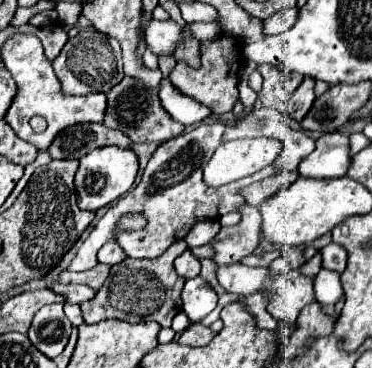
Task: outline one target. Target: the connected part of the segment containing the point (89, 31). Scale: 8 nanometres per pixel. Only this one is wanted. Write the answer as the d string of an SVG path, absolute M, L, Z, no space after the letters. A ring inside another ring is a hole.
M93 27L81 29L77 37L71 37L59 57L53 61L53 71L63 85L67 95L89 95L89 93L107 93L113 85L123 79L123 61L121 47L115 39L95 31Z

